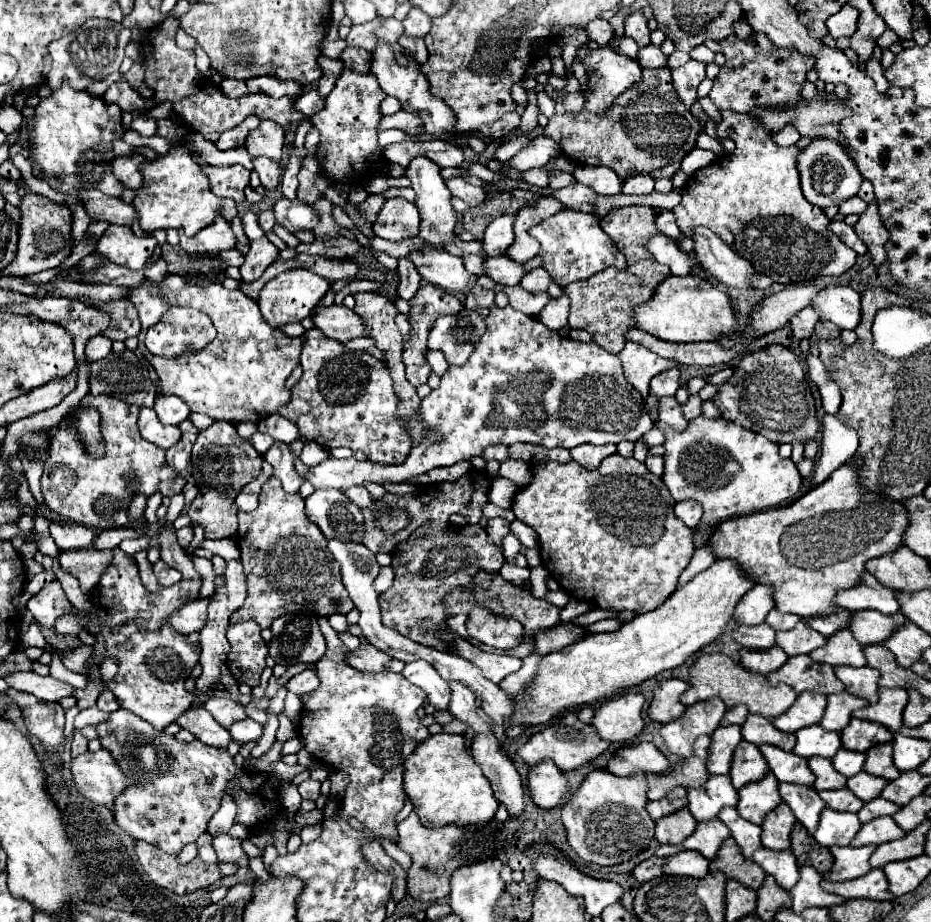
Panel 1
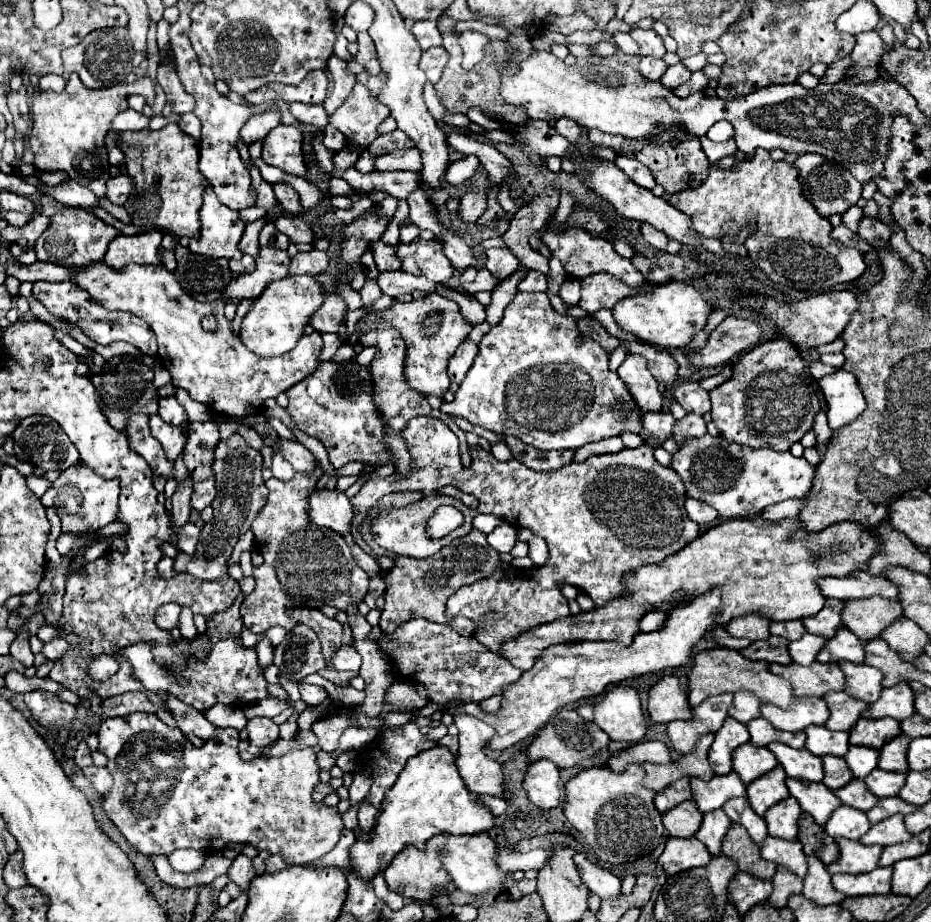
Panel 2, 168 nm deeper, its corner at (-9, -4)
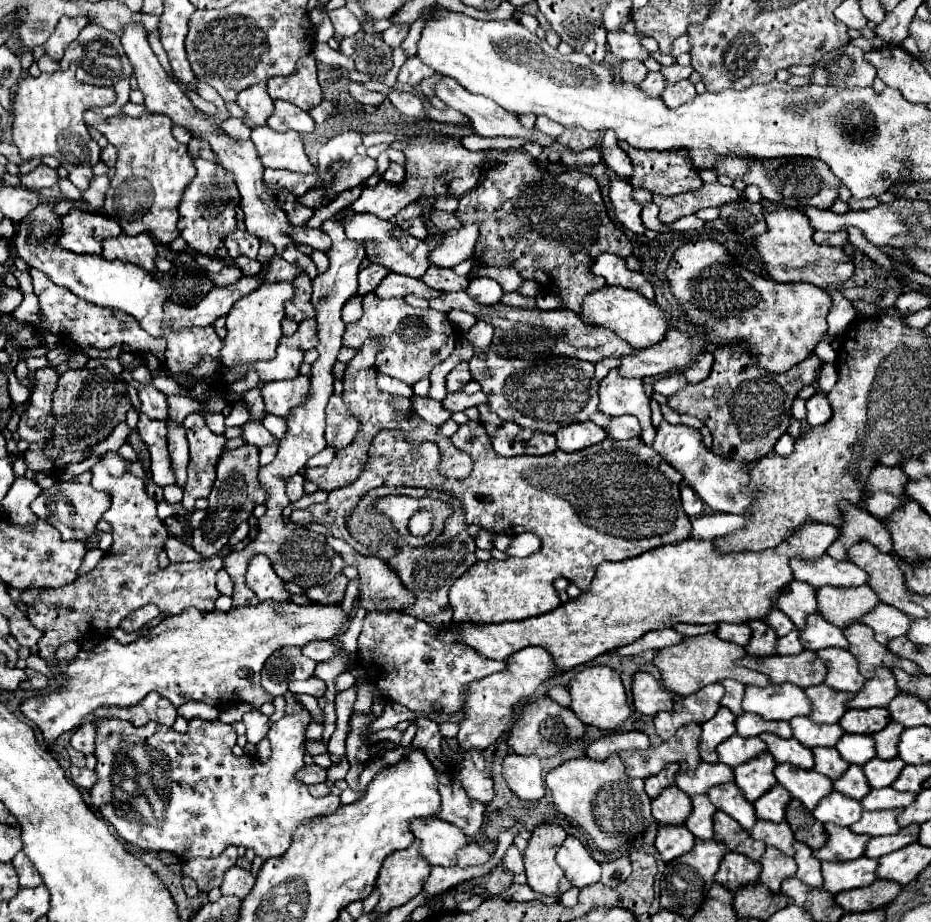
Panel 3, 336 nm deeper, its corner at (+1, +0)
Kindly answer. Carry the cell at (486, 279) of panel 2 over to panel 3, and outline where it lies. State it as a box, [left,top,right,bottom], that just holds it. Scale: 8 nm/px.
[421,266,463,292]

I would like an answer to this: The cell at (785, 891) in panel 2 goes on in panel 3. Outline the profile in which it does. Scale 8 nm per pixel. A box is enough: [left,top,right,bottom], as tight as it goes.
[759,846,797,894]

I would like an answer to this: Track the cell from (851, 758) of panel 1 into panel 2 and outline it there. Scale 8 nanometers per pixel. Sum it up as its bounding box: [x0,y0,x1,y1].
[845,746,879,778]

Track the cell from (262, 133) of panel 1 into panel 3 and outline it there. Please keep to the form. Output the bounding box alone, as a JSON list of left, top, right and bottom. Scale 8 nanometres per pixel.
[251,124,315,174]

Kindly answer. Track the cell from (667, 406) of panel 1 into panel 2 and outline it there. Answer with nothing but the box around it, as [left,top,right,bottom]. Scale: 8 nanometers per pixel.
[641,412,675,442]

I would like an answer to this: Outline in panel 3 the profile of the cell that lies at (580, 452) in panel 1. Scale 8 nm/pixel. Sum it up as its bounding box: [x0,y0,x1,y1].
[557,422,607,452]

